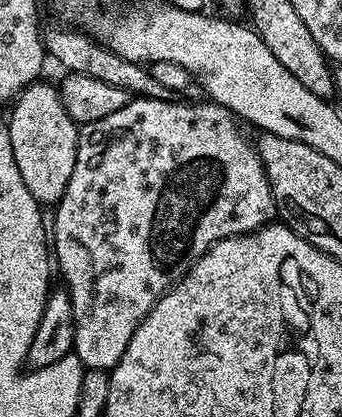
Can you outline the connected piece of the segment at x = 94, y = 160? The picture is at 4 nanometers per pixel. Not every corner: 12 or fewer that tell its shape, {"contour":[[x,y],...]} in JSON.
{"contour":[[212,100],[78,129],[51,250],[86,371],[278,213]]}

